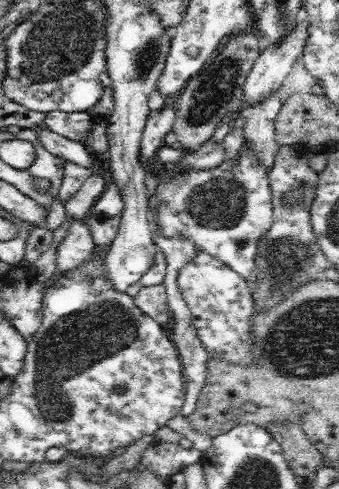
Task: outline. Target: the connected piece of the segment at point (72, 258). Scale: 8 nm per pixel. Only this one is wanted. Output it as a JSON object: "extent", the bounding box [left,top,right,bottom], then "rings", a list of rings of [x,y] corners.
{"extent":[56,220,96,276],"rings":[[[74,220],[69,224],[66,236],[58,243],[56,276],[66,275],[66,272],[75,270],[80,264],[92,260],[96,256],[96,243],[92,239],[90,227],[85,220]]]}

